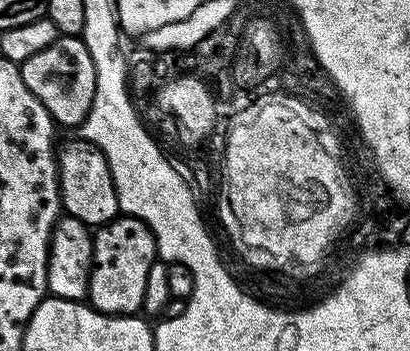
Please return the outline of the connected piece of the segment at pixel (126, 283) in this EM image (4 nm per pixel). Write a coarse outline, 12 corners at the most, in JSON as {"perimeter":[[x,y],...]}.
{"perimeter":[[119,217],[93,232],[89,306],[142,311],[158,246]]}

